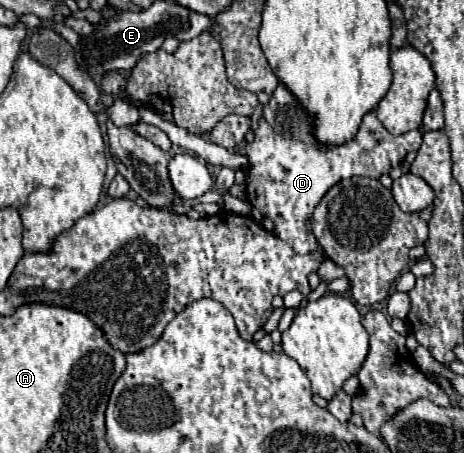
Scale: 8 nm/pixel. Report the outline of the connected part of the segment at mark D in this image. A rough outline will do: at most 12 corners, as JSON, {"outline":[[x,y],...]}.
{"outline":[[284,84],[264,104],[248,192],[274,234],[318,248],[310,216],[334,184],[380,180],[422,144],[370,110],[346,144],[322,146]]}

